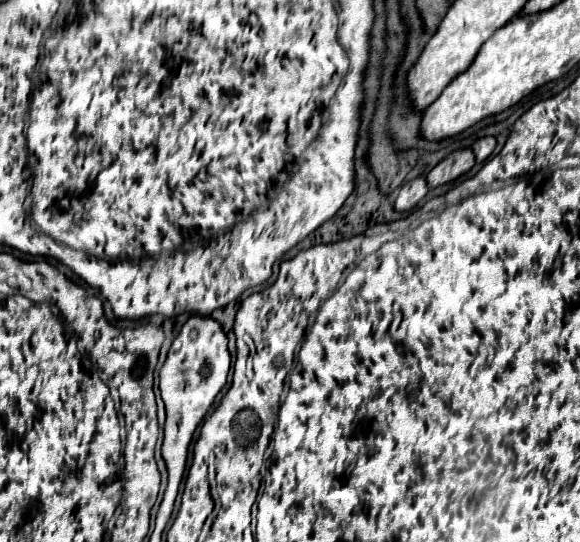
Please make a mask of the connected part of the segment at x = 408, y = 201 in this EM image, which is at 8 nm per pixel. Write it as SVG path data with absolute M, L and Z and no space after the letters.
M416 177L408 183L404 183L396 195L396 201L394 201L394 209L396 211L410 211L414 209L422 199L424 195L428 193L428 183L424 177Z

